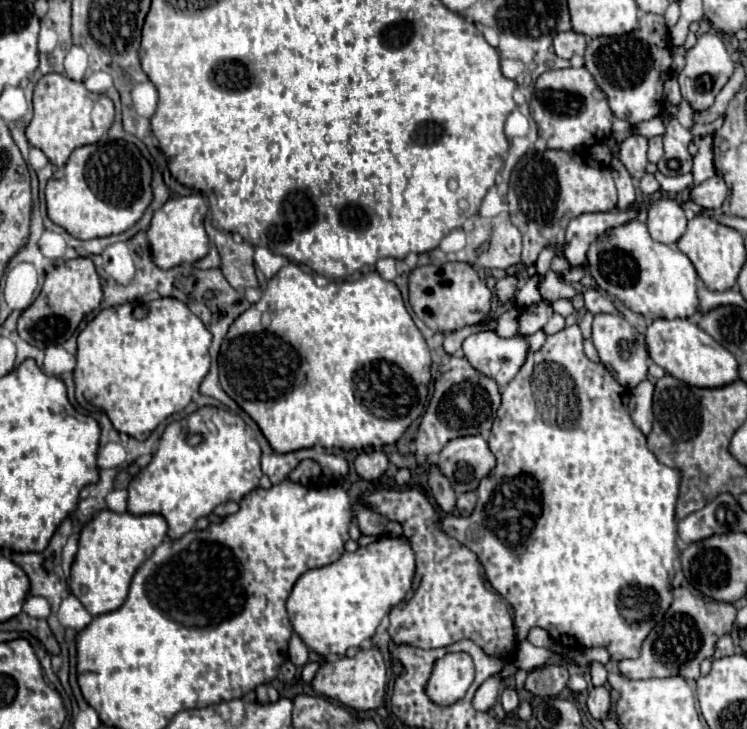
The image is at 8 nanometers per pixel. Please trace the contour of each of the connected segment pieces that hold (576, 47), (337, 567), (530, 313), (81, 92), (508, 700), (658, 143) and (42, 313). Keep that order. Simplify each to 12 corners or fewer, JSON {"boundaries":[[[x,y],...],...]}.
{"boundaries":[[[560,32],[554,50],[560,58],[582,56],[586,36]],[[388,538],[304,572],[286,602],[316,654],[372,638],[412,588]],[[548,300],[532,304],[518,318],[518,336],[532,336],[552,316]],[[46,74],[32,96],[30,146],[62,168],[96,144],[114,104]],[[512,688],[502,690],[500,700],[506,712],[518,708],[518,694]],[[662,136],[650,138],[648,160],[658,162],[662,158]],[[90,258],[46,274],[18,318],[36,348],[62,344],[100,306]]]}

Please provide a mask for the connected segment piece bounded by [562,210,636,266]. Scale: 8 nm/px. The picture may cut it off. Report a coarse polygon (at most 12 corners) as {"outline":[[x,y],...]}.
{"outline":[[636,212],[580,214],[566,228],[564,258],[584,266],[592,240]]}

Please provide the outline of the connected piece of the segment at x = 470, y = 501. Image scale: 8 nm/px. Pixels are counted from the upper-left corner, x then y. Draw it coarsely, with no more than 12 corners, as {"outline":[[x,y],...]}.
{"outline":[[466,492],[458,498],[458,510],[468,518],[476,506],[476,494]]}

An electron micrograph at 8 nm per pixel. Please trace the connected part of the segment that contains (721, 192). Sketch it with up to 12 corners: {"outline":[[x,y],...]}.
{"outline":[[712,176],[690,190],[702,208],[720,208],[728,188]]}

